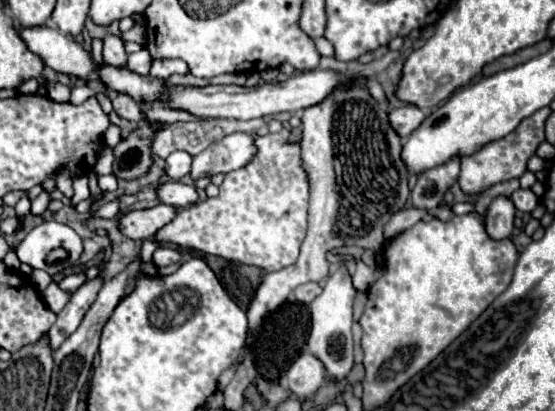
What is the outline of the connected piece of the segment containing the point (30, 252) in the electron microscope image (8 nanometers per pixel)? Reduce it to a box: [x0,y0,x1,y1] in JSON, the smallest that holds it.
[16,221,82,275]

